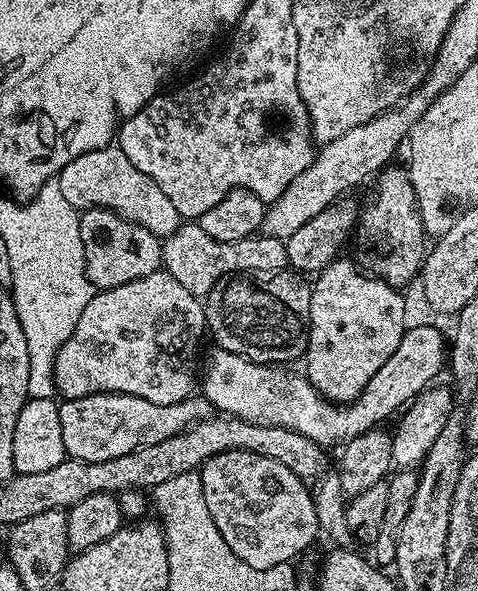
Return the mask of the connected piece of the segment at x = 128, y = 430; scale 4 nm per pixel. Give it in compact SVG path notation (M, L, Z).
M94 394L59 402L61 437L65 439L67 458L87 462L112 460L133 452L139 446L158 444L161 440L190 429L196 422L212 417L212 414L211 403L202 396L192 396L177 404L153 404L153 400L141 400L128 394Z

